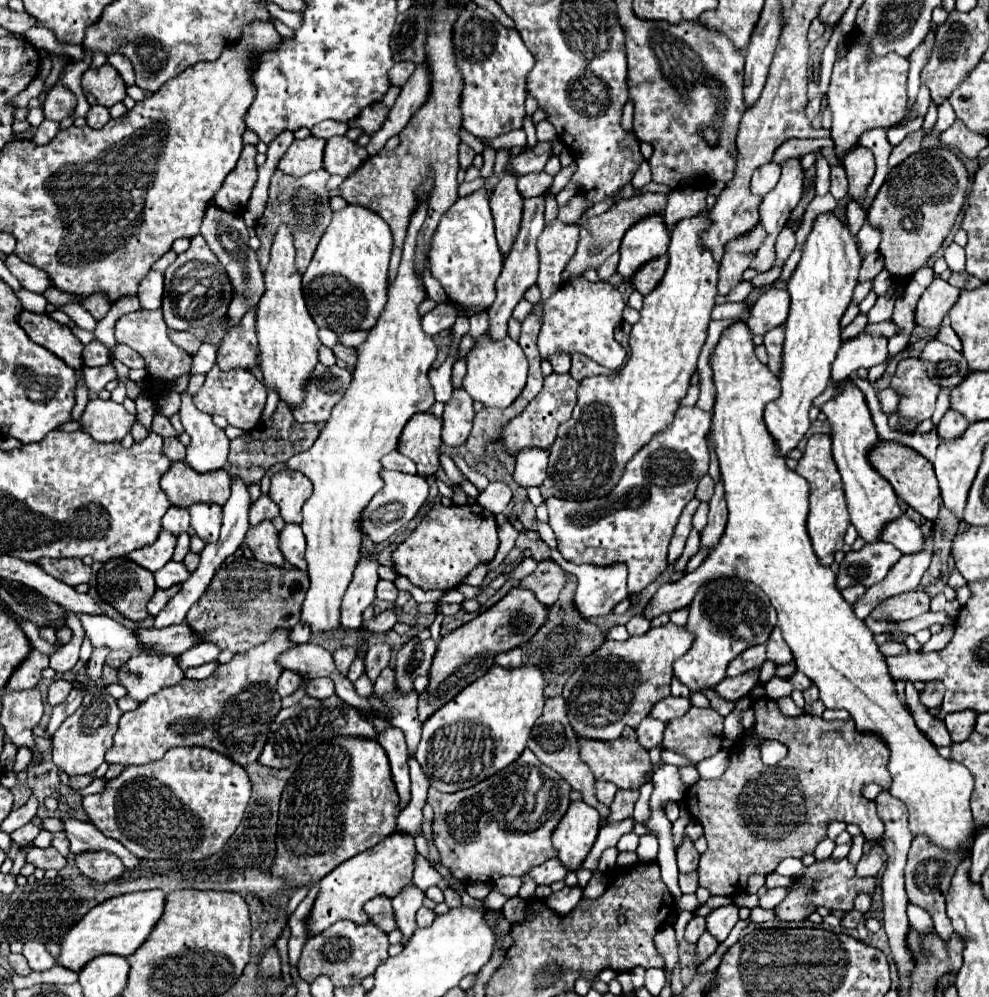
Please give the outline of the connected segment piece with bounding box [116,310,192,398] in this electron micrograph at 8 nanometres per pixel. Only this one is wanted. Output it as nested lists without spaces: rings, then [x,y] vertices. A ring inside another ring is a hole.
[[[138,310],[138,312],[132,312],[132,314],[124,314],[118,322],[116,322],[116,340],[120,344],[126,344],[130,346],[132,350],[136,350],[148,364],[148,374],[150,374],[150,380],[156,380],[156,382],[150,382],[148,384],[148,392],[150,396],[158,398],[160,388],[168,388],[172,384],[172,380],[176,380],[178,376],[182,374],[188,374],[190,372],[190,364],[192,364],[192,356],[174,346],[174,342],[168,338],[168,326],[166,322],[162,320],[162,310]],[[158,382],[164,382],[164,386],[160,386]]]

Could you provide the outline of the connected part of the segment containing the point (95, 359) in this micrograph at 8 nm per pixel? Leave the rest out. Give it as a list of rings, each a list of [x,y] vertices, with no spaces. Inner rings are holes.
[[[92,340],[88,346],[84,346],[82,360],[84,360],[84,366],[86,366],[86,368],[94,368],[94,366],[106,366],[106,364],[110,362],[106,346],[104,346],[102,342],[98,342],[98,340]]]

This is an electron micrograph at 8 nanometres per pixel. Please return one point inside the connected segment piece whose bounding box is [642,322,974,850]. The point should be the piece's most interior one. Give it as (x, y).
(765, 541)

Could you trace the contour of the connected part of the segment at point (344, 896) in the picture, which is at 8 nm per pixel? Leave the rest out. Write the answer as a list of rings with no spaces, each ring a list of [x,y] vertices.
[[[392,832],[386,840],[376,844],[374,848],[346,860],[338,868],[334,868],[328,876],[324,876],[318,884],[318,898],[314,902],[312,914],[308,918],[310,934],[318,934],[326,928],[330,928],[338,920],[350,920],[354,924],[366,924],[368,916],[362,910],[364,902],[368,902],[374,896],[396,896],[402,892],[402,888],[412,884],[412,874],[414,874],[414,862],[416,862],[416,846],[414,838],[406,832]]]

